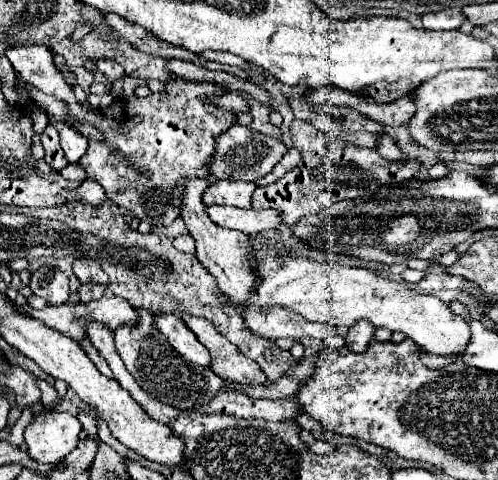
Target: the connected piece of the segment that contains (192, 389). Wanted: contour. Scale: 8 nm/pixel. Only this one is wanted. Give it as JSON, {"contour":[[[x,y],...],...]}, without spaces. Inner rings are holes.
{"contour":[[[137,309],[137,325],[121,325],[115,329],[115,349],[123,359],[127,371],[141,385],[145,393],[159,399],[165,405],[177,407],[181,411],[191,409],[195,405],[203,405],[213,399],[215,393],[223,389],[223,379],[217,377],[211,369],[197,367],[185,361],[171,345],[153,329],[153,313],[147,309]]]}

